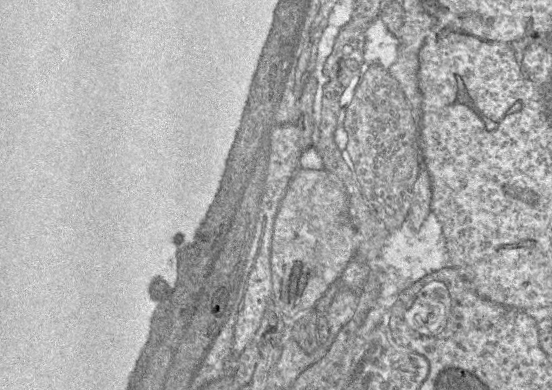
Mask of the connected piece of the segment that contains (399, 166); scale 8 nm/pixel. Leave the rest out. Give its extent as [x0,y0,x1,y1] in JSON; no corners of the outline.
[344,64,421,233]

